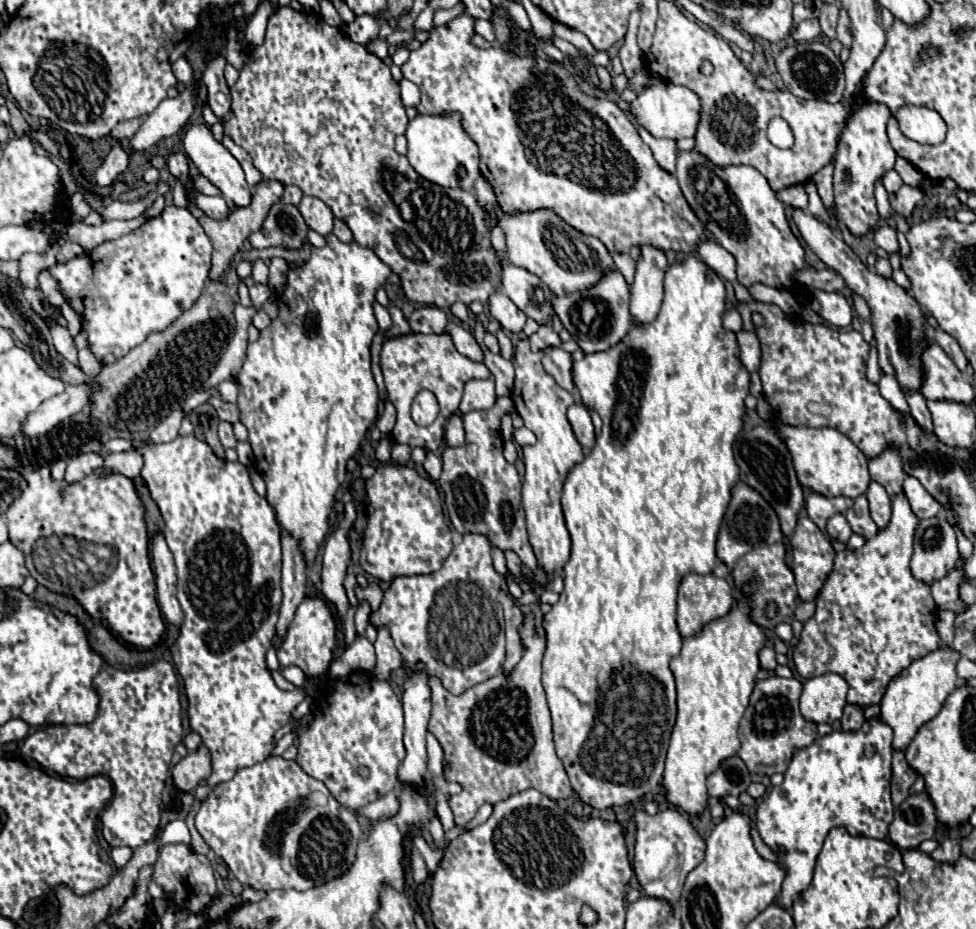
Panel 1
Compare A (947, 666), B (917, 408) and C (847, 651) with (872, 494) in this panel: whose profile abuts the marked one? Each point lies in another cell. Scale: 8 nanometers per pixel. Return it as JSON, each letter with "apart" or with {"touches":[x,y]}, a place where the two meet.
{"A":"apart","B":"apart","C":{"touches":[889,516]}}

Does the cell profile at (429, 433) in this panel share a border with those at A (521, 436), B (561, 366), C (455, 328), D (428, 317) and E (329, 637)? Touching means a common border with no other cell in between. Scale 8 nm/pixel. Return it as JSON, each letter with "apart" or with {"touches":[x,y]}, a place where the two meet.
{"A":"apart","B":"apart","C":{"touches":[459,351]},"D":{"touches":[428,334]},"E":"apart"}

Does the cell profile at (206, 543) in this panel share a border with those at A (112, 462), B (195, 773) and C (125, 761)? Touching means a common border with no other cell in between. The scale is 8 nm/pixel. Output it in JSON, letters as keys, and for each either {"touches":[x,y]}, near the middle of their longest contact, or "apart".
{"A":{"touches":[143,461]},"B":{"touches":[210,759]},"C":{"touches":[175,670]}}

